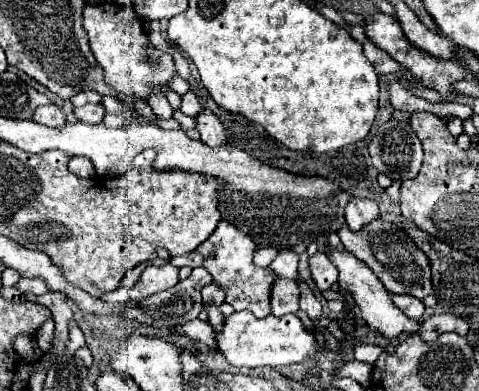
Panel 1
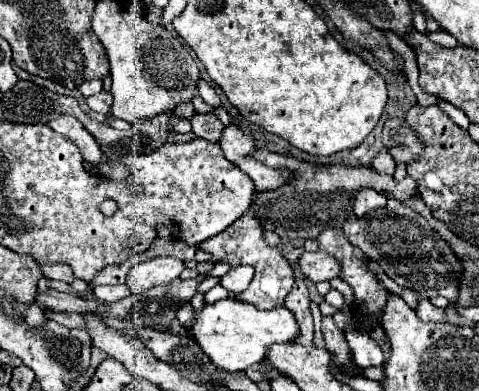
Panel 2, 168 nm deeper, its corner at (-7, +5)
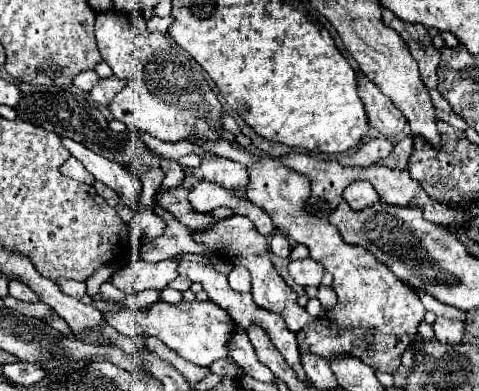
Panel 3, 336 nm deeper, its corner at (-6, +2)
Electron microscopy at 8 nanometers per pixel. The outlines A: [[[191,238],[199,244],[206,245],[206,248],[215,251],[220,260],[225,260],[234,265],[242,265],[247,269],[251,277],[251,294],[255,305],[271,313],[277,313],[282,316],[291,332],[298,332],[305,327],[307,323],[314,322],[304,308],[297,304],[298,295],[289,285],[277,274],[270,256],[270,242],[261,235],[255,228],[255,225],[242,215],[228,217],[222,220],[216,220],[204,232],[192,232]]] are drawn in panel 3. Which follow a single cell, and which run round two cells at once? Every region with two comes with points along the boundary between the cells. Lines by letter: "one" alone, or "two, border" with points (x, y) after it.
A: one

